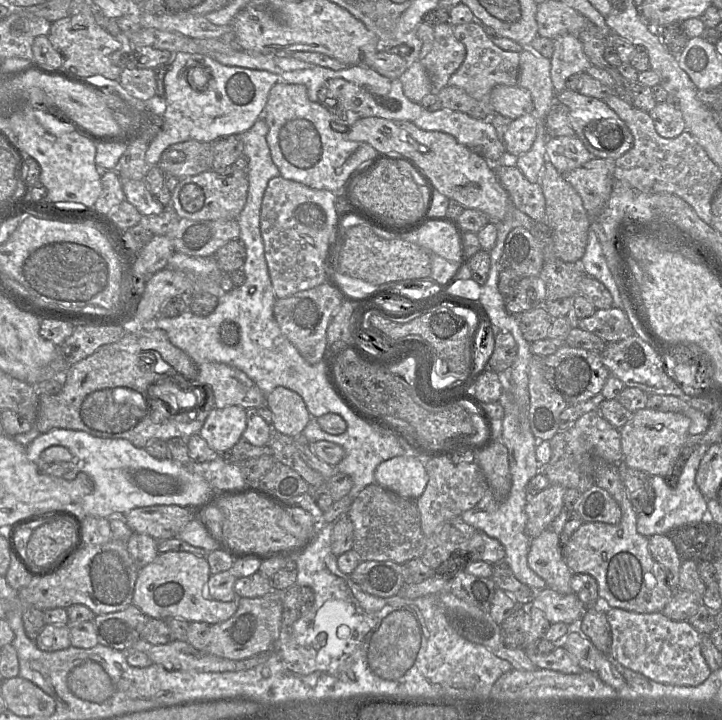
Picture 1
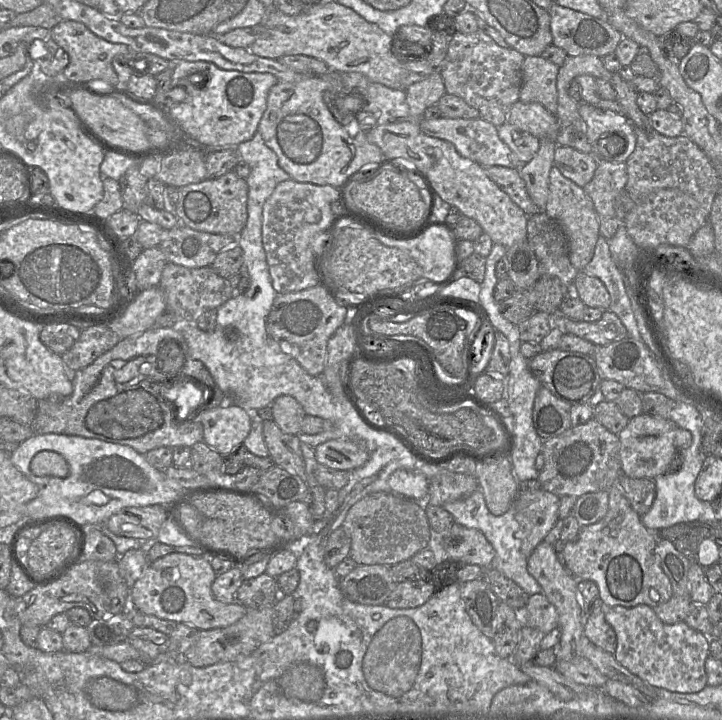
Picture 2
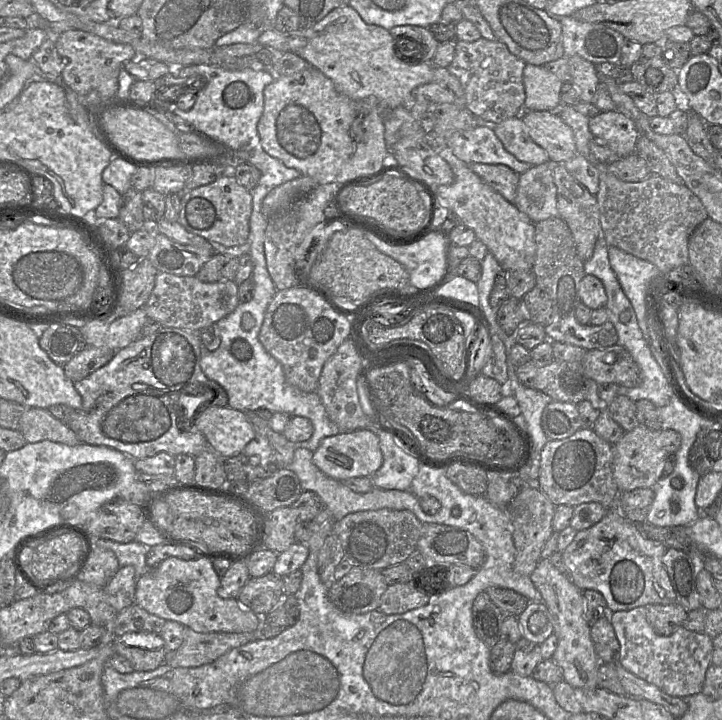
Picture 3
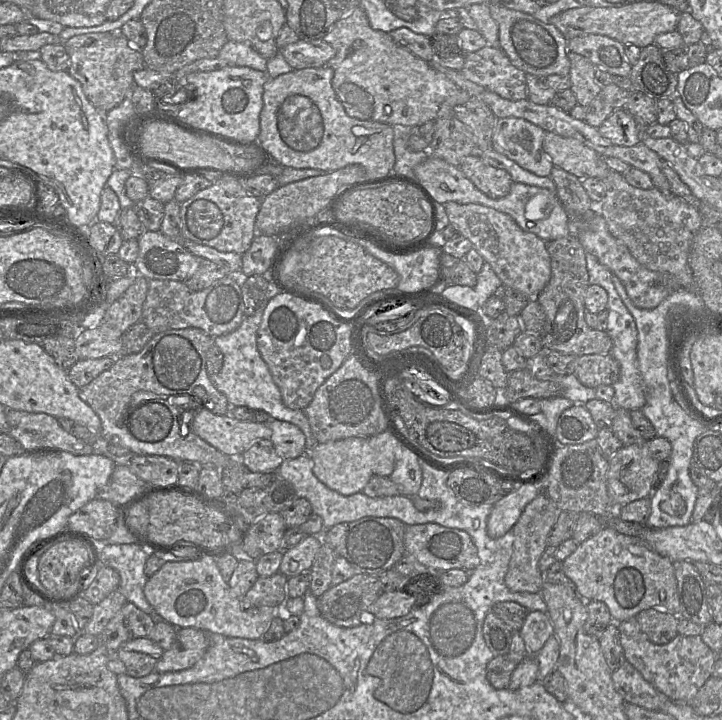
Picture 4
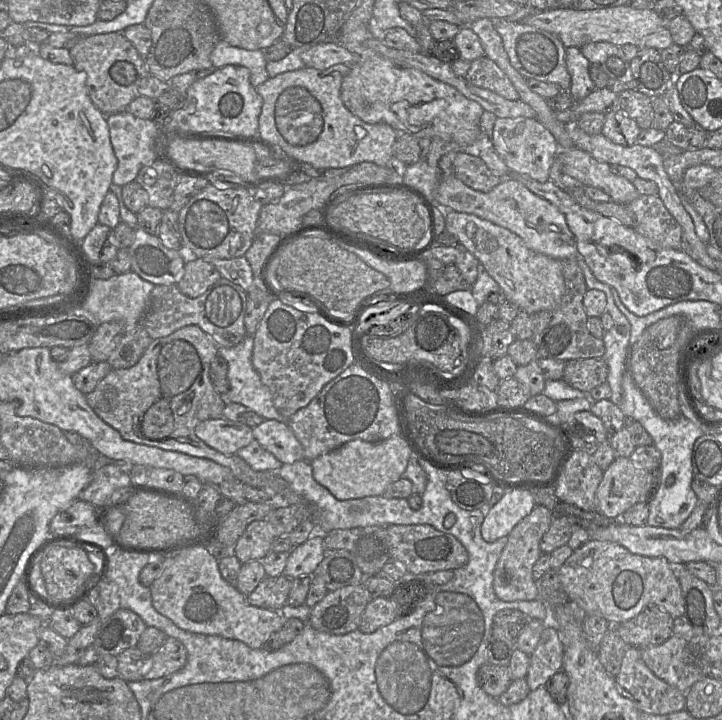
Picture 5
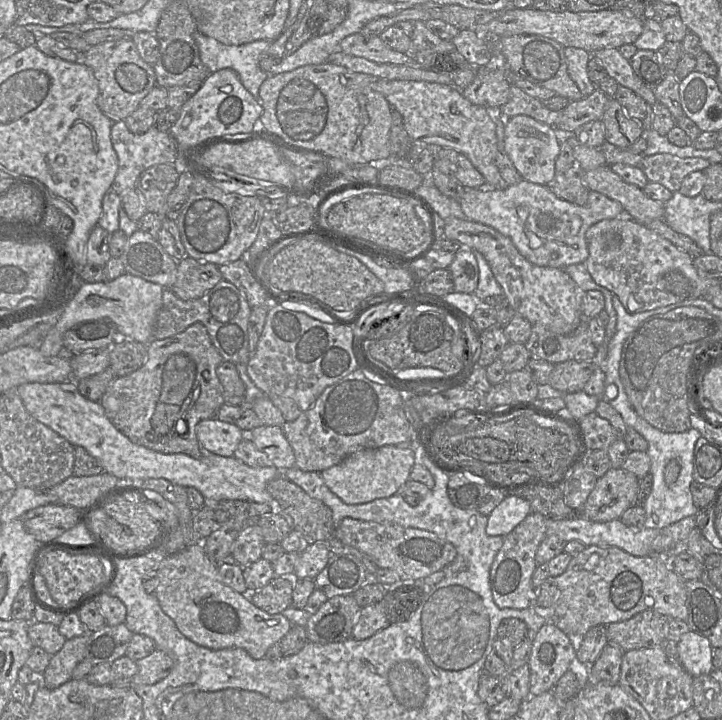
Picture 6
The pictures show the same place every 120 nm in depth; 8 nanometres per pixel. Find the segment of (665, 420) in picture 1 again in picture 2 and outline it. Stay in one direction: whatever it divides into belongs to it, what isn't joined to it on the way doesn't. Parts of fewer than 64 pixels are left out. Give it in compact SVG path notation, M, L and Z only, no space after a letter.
M645 413L631 418L618 434L620 441L621 473L631 478L649 478L667 473L679 453L674 444L678 426L670 419L654 417Z

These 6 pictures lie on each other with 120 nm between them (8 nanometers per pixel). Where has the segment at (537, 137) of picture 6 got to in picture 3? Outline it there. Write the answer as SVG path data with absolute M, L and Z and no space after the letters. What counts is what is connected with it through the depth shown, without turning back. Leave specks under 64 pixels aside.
M521 116L508 118L493 126L493 130L506 151L517 160L532 166L550 161L546 151L531 139Z

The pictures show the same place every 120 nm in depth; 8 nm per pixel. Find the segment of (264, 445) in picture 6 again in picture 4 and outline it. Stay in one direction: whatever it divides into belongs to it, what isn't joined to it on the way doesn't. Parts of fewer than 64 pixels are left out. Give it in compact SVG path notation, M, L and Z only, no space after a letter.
M271 419L269 427L272 430L271 442L276 452L285 459L296 458L305 452L306 437L296 425Z

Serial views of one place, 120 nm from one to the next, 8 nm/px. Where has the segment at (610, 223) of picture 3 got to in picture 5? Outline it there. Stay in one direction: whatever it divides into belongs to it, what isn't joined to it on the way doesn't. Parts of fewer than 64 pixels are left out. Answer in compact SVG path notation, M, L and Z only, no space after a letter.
M640 195L627 205L635 217L636 232L663 248L681 249L681 226L658 195Z

